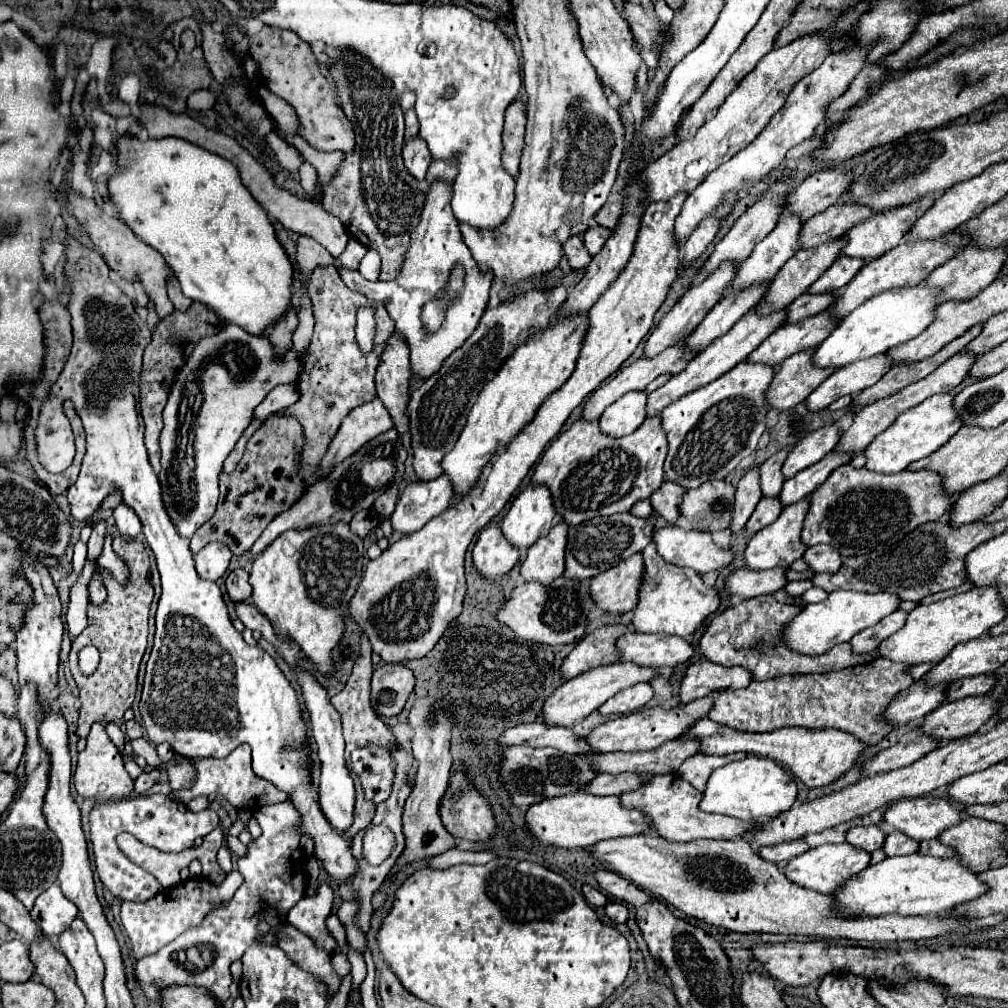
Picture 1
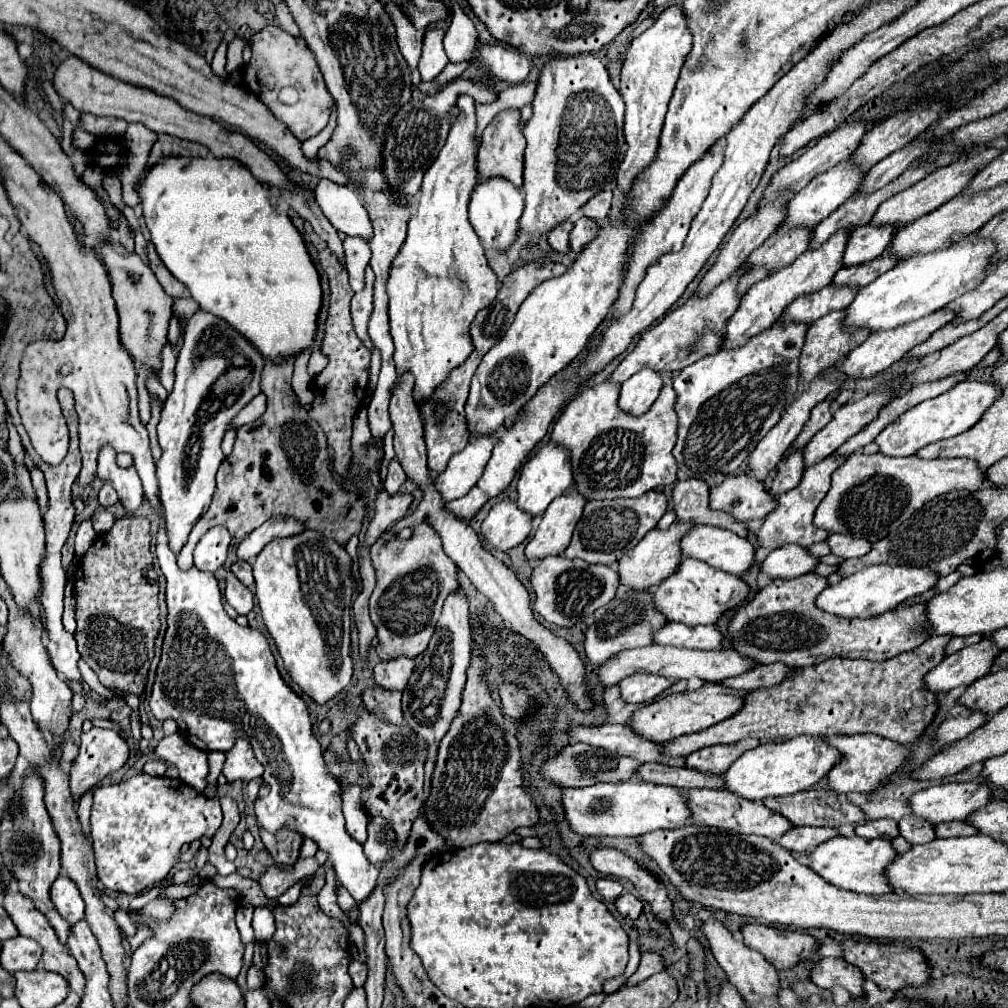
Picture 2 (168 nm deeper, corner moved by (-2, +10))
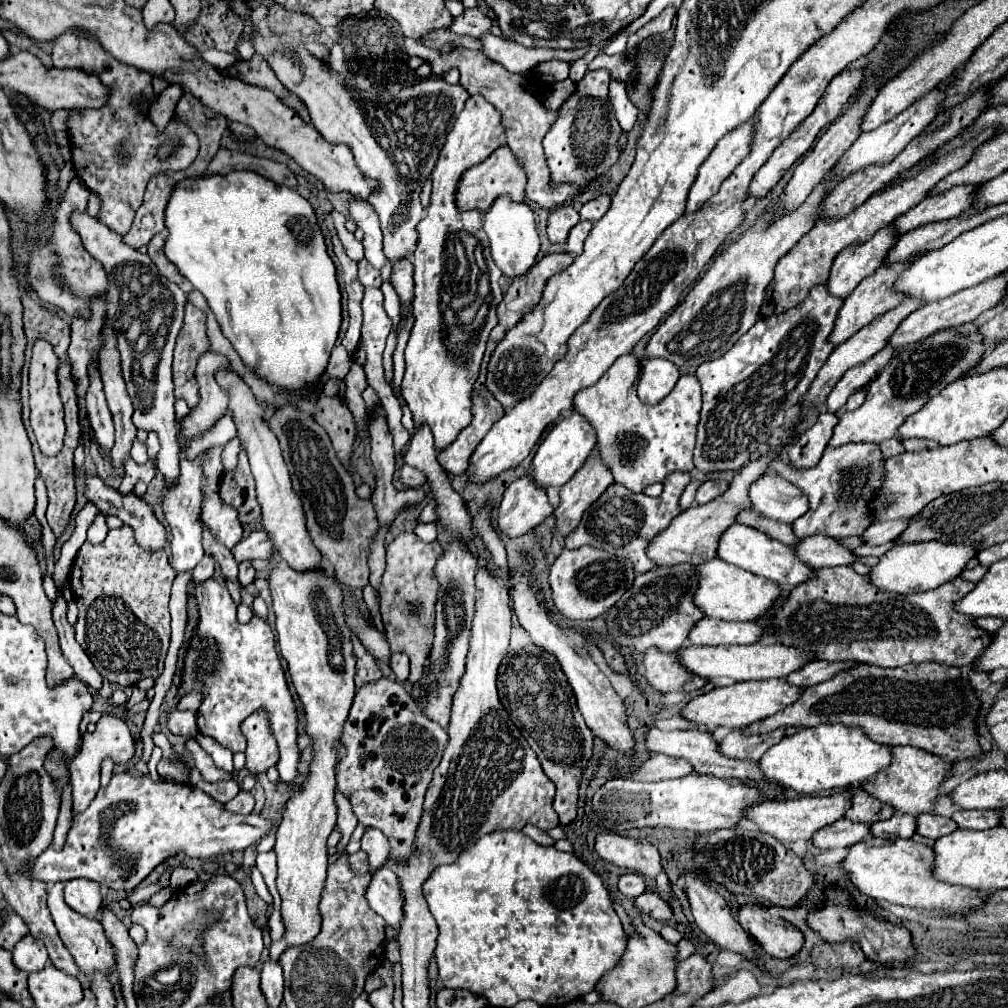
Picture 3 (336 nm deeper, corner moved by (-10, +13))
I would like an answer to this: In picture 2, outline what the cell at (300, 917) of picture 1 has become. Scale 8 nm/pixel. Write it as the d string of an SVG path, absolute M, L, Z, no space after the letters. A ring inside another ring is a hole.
M309 876L297 882L295 885L293 885L293 887L289 887L289 889L287 889L283 895L279 895L275 901L277 901L279 905L289 905L289 903L295 903L295 901L297 901L301 895L301 888L307 882L307 878L309 878Z

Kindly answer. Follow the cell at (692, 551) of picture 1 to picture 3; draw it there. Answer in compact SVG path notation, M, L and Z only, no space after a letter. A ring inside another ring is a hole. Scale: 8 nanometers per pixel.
M731 524L721 534L717 556L729 564L735 564L735 566L751 572L751 574L757 574L771 582L777 582L783 590L789 590L801 582L809 580L809 576L811 576L811 568L807 564L803 564L801 560L797 560L797 556L793 556L793 548L765 536L763 532L757 532L755 528L743 526L743 524Z

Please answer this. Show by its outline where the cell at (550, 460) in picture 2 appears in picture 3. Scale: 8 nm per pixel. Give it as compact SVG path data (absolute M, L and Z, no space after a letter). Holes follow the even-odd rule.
M571 412L567 418L563 418L549 432L549 436L537 448L537 454L533 458L533 480L535 480L535 484L539 488L547 490L551 486L559 488L561 484L565 484L567 480L571 480L573 474L585 464L587 456L593 450L593 444L595 444L593 428L589 428L589 424L585 424L583 416L577 416L577 412Z

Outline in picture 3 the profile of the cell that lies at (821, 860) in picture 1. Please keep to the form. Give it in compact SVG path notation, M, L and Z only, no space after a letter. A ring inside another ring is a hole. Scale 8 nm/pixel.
M867 836L865 840L849 846L847 856L841 862L841 868L847 872L849 880L857 886L857 890L875 900L887 900L891 904L901 904L909 908L925 908L925 910L947 910L961 912L969 906L977 906L983 902L983 894L971 888L943 884L931 874L933 850L929 846L917 844L913 840L901 838L875 838Z

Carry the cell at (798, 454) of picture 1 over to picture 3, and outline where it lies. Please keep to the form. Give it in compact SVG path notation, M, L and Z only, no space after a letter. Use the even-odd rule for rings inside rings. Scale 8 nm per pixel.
M941 330L917 344L901 348L893 354L885 370L869 384L865 402L853 410L839 416L839 422L833 430L829 446L839 448L849 442L881 442L893 438L897 428L907 416L917 412L929 398L939 394L947 384L961 378L969 368L973 368L985 348L979 340L957 334L955 330Z

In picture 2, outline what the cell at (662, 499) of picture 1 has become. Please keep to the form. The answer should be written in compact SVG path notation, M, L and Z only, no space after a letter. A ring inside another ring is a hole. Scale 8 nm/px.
M701 479L677 481L673 489L673 509L677 511L679 521L695 521L703 525L715 525L729 529L739 537L747 537L749 529L745 521L733 519L723 511L713 511L709 507L709 485Z

